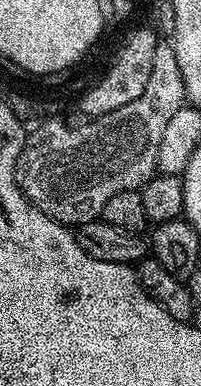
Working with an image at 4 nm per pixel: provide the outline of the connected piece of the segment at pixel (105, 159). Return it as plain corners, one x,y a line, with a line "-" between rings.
168,42
157,43
154,50
154,70
150,74
150,82
146,82
146,90
142,90
142,98
134,98
134,102
110,114
77,122
71,129
64,128
62,124
49,124
48,128
45,127
32,140
23,159
16,163
16,181
20,183
24,197
34,206
38,206
38,210
65,226
79,226
101,219
106,202
110,202
114,194
139,190
157,175
156,163
158,150
162,146
162,136
166,134
170,118
174,118
174,114
178,114
178,110
185,107
185,104
184,79
182,70
178,68
175,47

